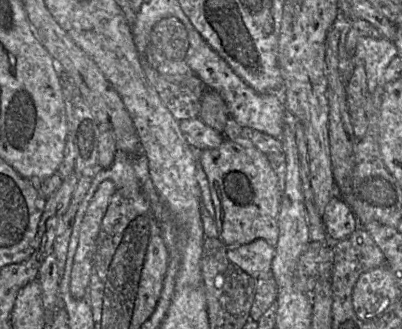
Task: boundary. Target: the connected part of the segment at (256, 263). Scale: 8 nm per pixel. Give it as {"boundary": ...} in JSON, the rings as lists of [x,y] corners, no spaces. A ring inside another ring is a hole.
{"boundary":[[[258,239],[248,244],[228,247],[228,259],[254,279],[271,275],[275,247]]]}

